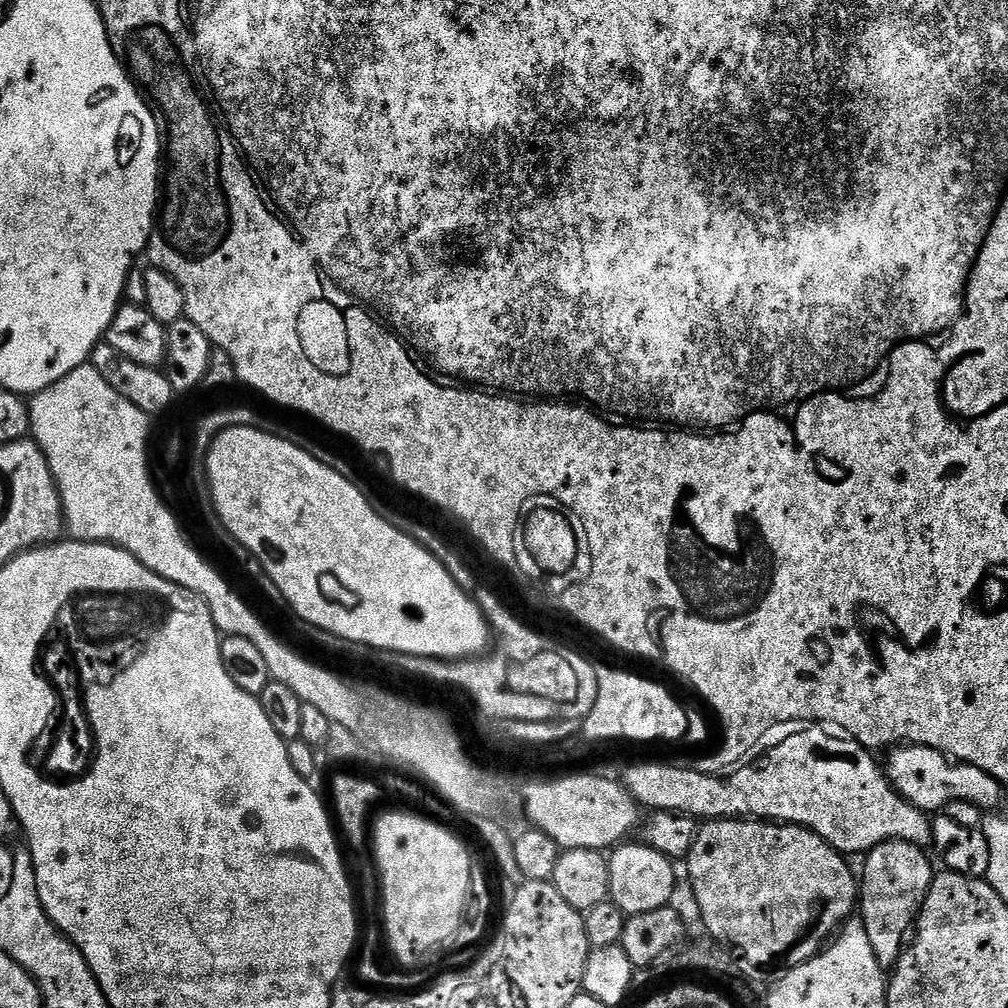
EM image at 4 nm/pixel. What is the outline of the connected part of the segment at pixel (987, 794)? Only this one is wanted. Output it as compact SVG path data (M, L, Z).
M917 744L893 747L887 756L886 775L889 784L902 799L910 801L914 807L924 812L939 813L952 800L972 803L981 810L996 810L1003 805L1000 803L1004 800L1005 785L999 784L993 776L986 774L986 770L978 770L978 766L964 764L944 752L923 748Z

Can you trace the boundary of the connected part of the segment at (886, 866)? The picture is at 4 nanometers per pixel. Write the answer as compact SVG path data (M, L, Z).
M887 840L863 857L864 876L862 872L858 884L858 913L864 920L874 958L884 970L891 969L900 957L920 905L924 903L924 895L932 885L934 871L928 855L925 849L910 842Z

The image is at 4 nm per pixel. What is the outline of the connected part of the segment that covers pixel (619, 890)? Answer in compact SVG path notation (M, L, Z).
M643 842L636 844L621 843L619 846L611 849L607 857L608 862L608 890L612 903L620 907L628 916L637 916L653 912L659 908L667 908L673 903L672 895L676 892L676 872L672 869L673 861L658 850L649 847Z

